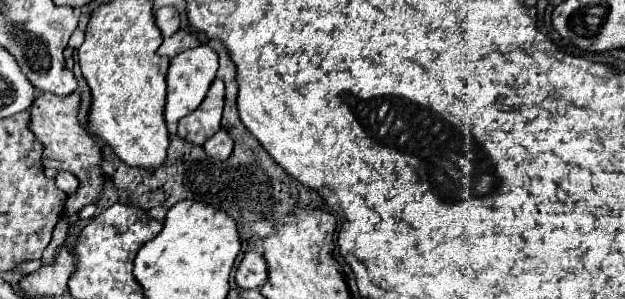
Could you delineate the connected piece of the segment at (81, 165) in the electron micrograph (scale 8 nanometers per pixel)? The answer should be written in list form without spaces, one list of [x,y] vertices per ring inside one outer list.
[[[75,91],[67,97],[43,93],[41,97],[35,99],[35,105],[31,107],[31,131],[45,145],[43,167],[53,167],[57,171],[71,171],[81,183],[77,193],[67,197],[67,203],[65,203],[67,215],[79,213],[89,203],[97,203],[103,193],[103,185],[105,185],[105,177],[101,173],[103,151],[101,151],[101,145],[79,123],[79,119],[77,119],[79,107],[81,107],[79,91]]]

